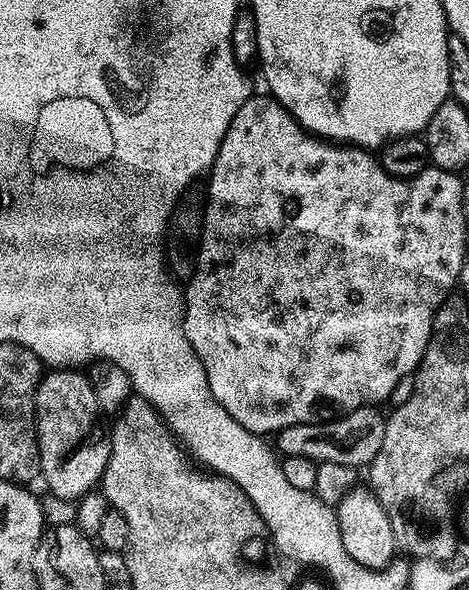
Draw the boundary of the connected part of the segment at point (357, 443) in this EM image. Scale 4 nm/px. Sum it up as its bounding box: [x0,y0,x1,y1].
[274,405,387,468]

